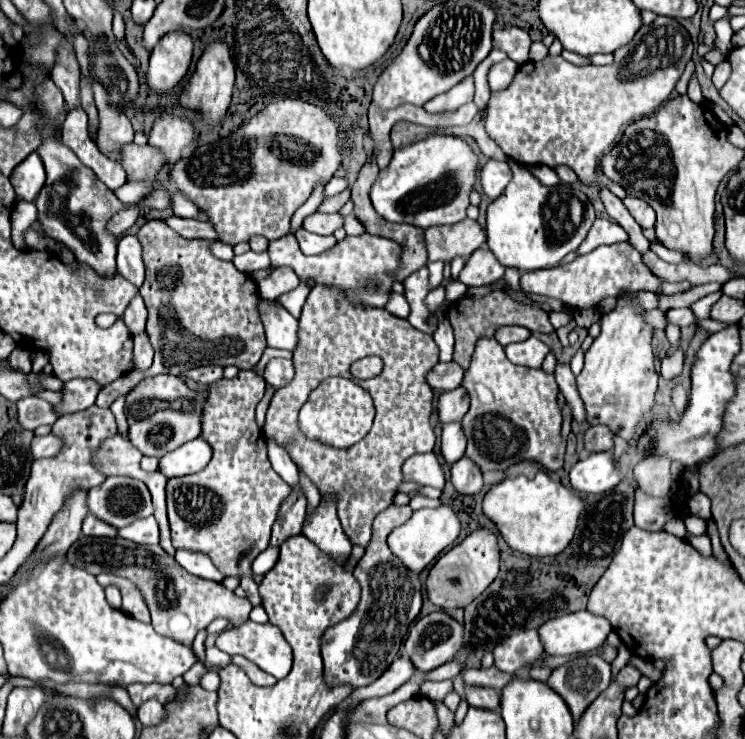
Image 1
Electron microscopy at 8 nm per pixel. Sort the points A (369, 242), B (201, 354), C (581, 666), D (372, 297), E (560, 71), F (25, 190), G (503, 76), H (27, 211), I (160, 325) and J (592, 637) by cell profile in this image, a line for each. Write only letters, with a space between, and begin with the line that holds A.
A D
B I
C
E
F
G
H
J

